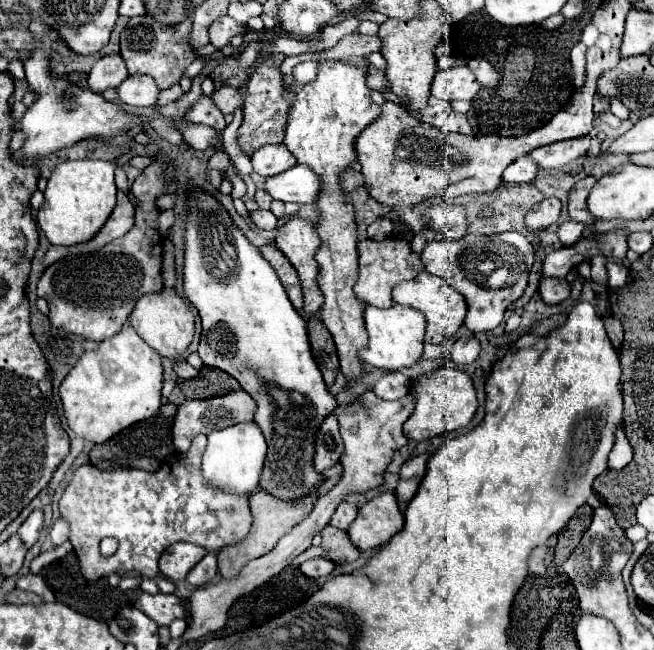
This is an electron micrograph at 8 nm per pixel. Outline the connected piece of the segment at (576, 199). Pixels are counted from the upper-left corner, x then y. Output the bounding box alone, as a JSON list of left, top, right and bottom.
[568,176,596,234]

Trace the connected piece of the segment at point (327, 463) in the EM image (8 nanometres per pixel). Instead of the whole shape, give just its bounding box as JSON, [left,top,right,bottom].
[314,414,344,472]

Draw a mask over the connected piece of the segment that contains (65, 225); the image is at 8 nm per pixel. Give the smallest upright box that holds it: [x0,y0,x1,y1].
[36,152,134,246]

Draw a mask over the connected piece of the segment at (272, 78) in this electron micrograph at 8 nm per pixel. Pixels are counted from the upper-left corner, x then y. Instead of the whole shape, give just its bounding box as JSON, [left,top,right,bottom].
[236,54,290,156]

